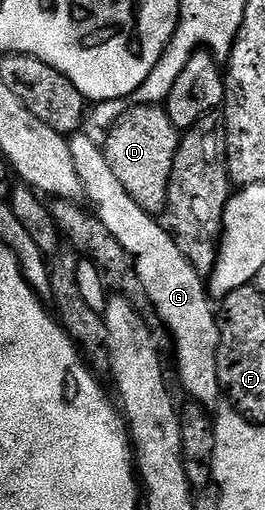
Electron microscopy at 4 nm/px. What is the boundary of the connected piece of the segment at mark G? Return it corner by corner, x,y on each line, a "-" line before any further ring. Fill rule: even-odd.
75,133
69,136
72,163
82,182
85,198
91,199
92,210
100,221
114,234
116,241
132,256
133,274
138,274
138,283
150,298
156,314
174,338
174,359
178,362
178,379
193,402
210,409
219,404
224,392
218,379
218,350
222,344
220,315
212,302
212,296
203,276
180,253
173,234
158,224
155,216
148,214
120,185
112,165
108,165
105,150
90,135

